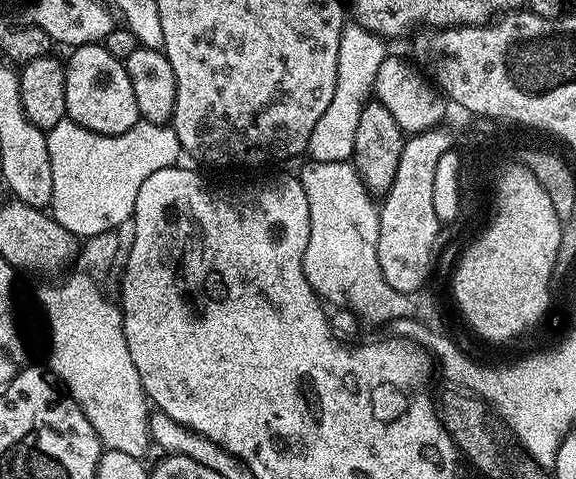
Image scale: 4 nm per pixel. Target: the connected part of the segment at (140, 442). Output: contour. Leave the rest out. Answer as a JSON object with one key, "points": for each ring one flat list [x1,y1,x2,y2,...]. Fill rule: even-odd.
{"points":[[110,232,84,239,75,259,78,270,74,274,66,273,66,278,58,286,43,287,37,298,41,301,41,310,49,325,48,369,59,379,69,397,81,405,81,411,85,413,87,420,91,420,105,450,125,452,144,459,149,446,151,447,151,403,139,380,139,372,131,361,131,352,127,349,121,307,117,304,77,306,77,290,81,294,95,293,97,277,112,268,113,261,121,250,121,242,117,236]]}

